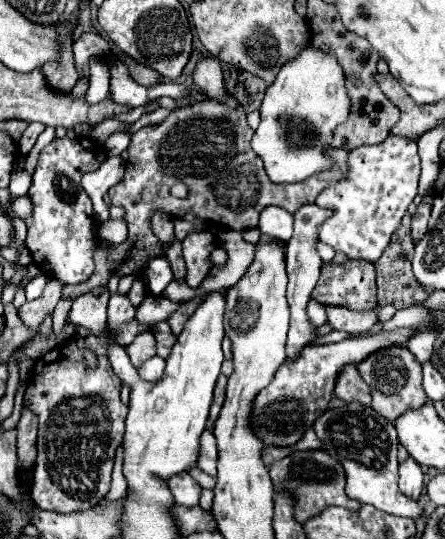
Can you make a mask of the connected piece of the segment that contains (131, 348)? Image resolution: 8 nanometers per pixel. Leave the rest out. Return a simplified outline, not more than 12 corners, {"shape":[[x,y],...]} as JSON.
{"shape":[[141,332],[125,346],[131,362],[139,368],[155,356],[153,334]]}

